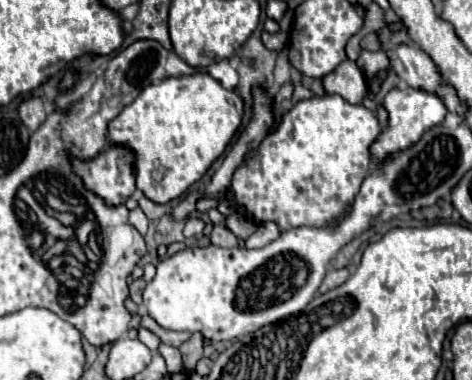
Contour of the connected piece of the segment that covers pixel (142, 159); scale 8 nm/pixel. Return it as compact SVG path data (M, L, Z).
M194 71L148 85L108 129L112 143L124 143L136 153L138 189L154 203L168 203L202 179L208 167L224 153L242 123L242 115L244 101L234 89L222 87L206 71Z

